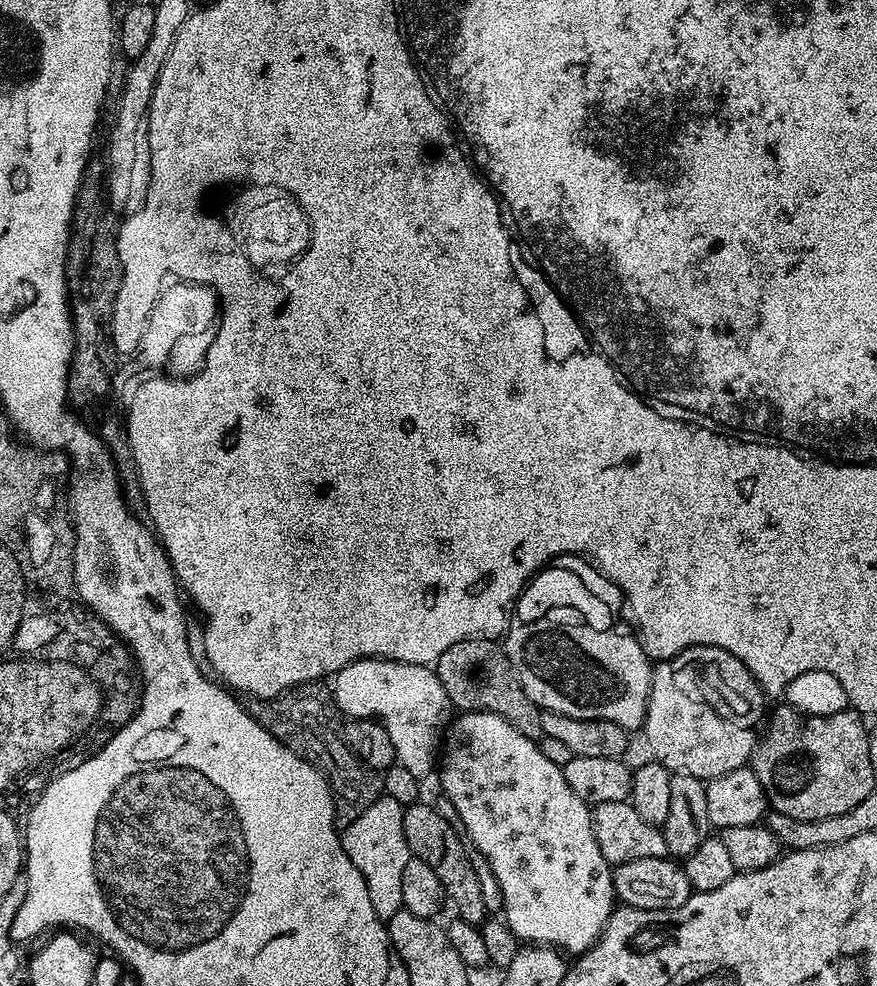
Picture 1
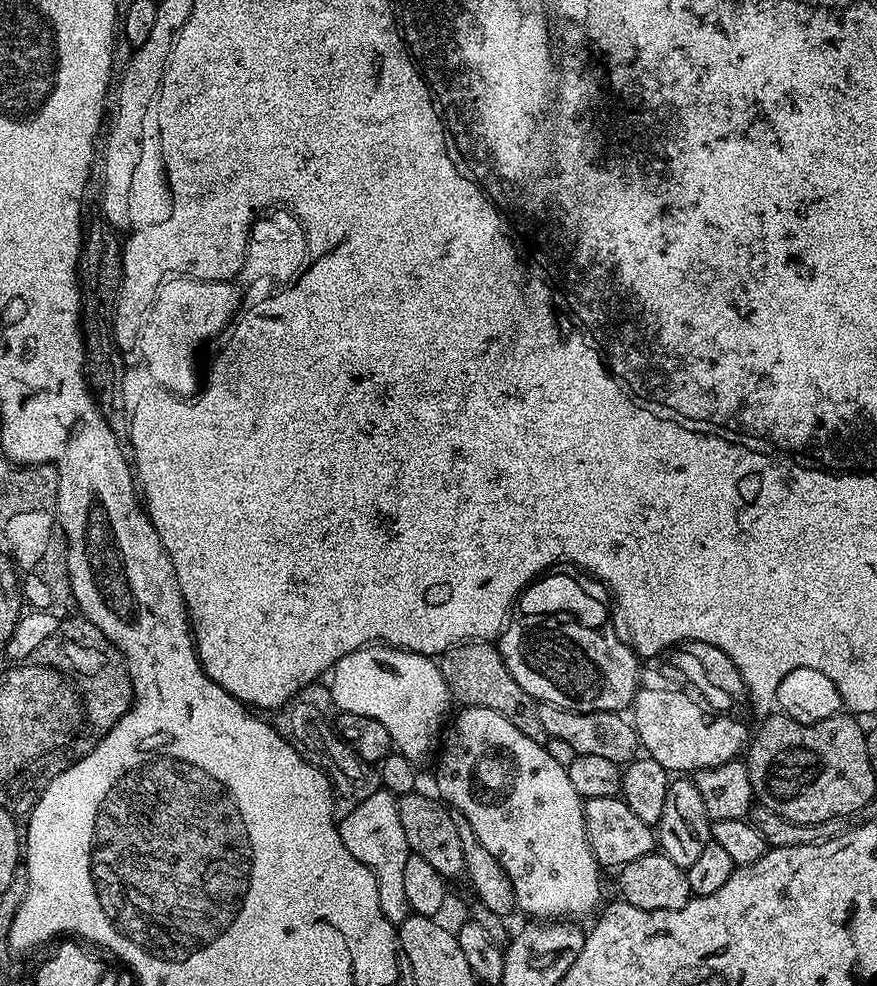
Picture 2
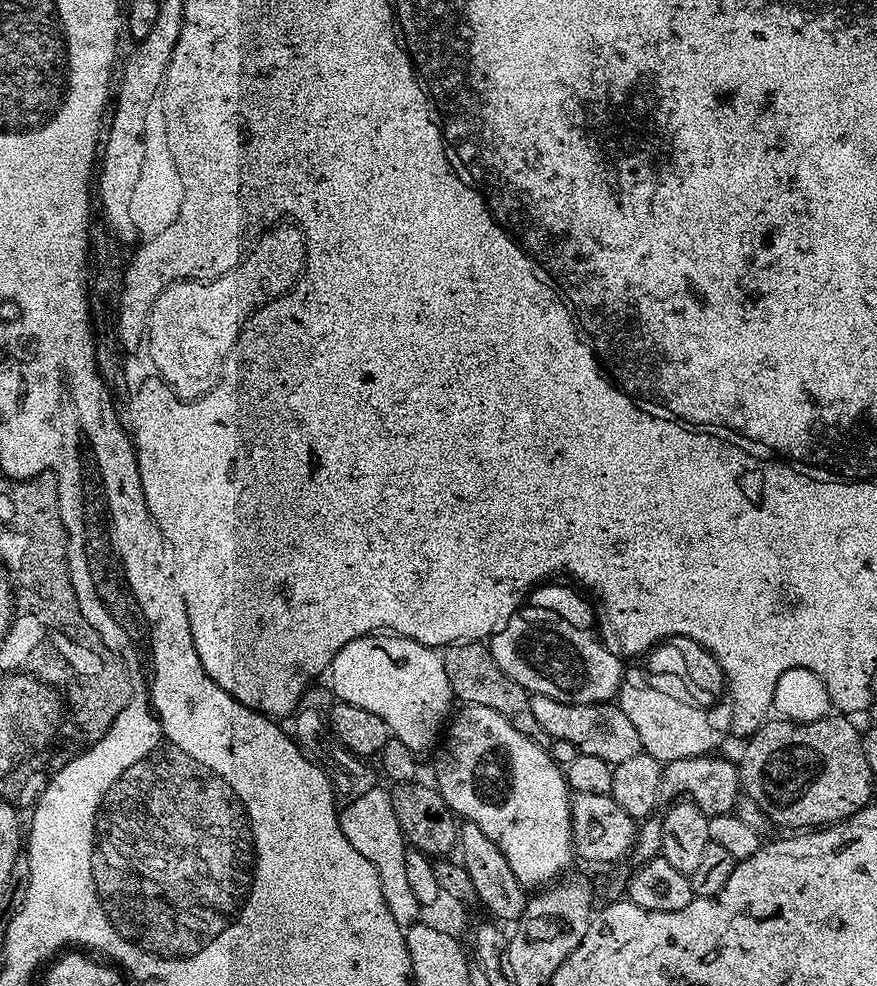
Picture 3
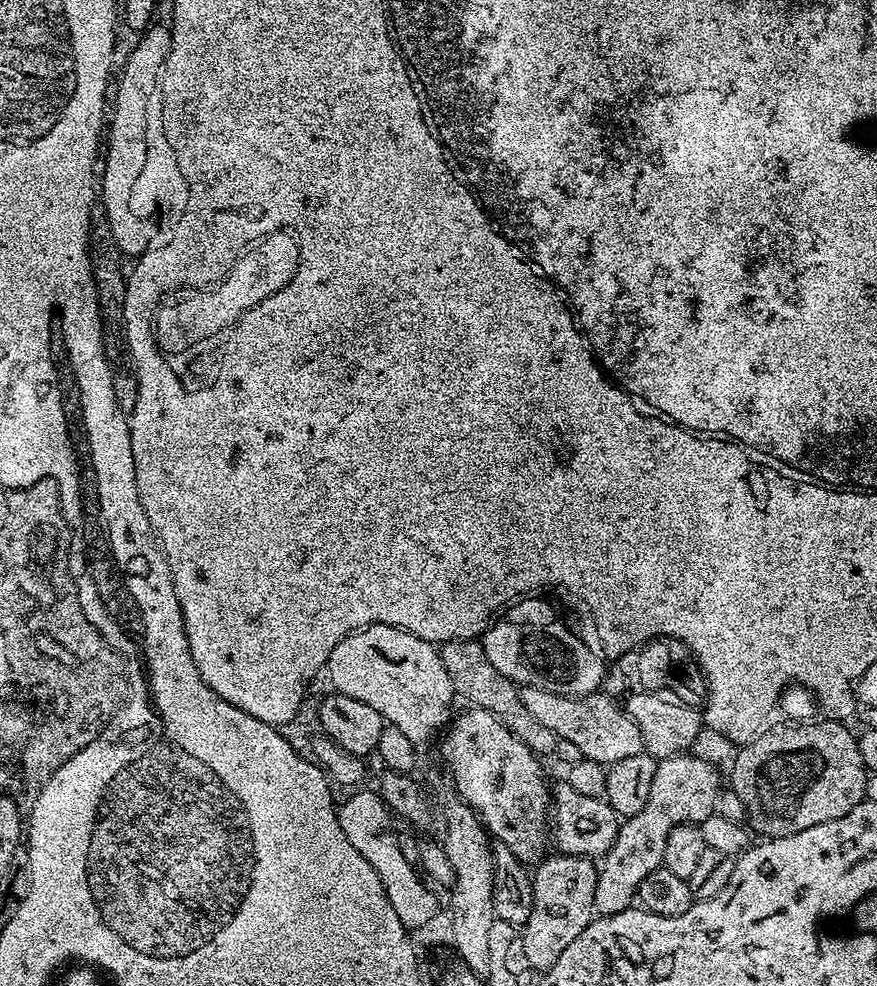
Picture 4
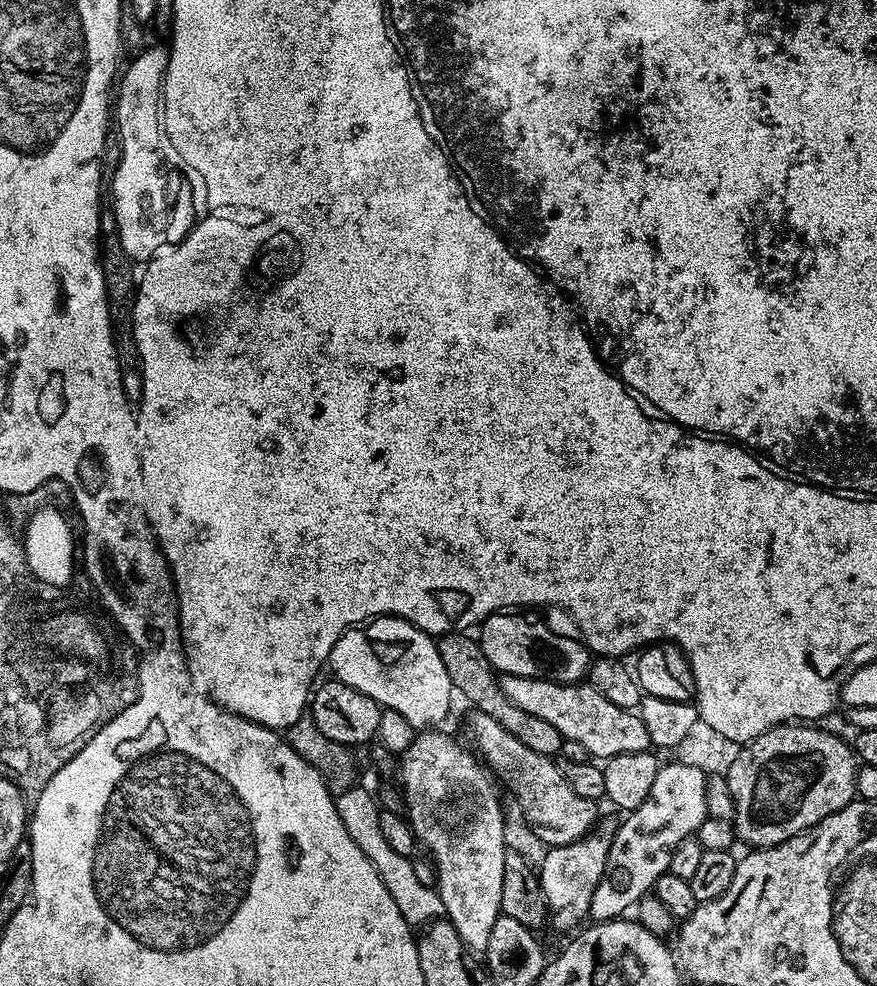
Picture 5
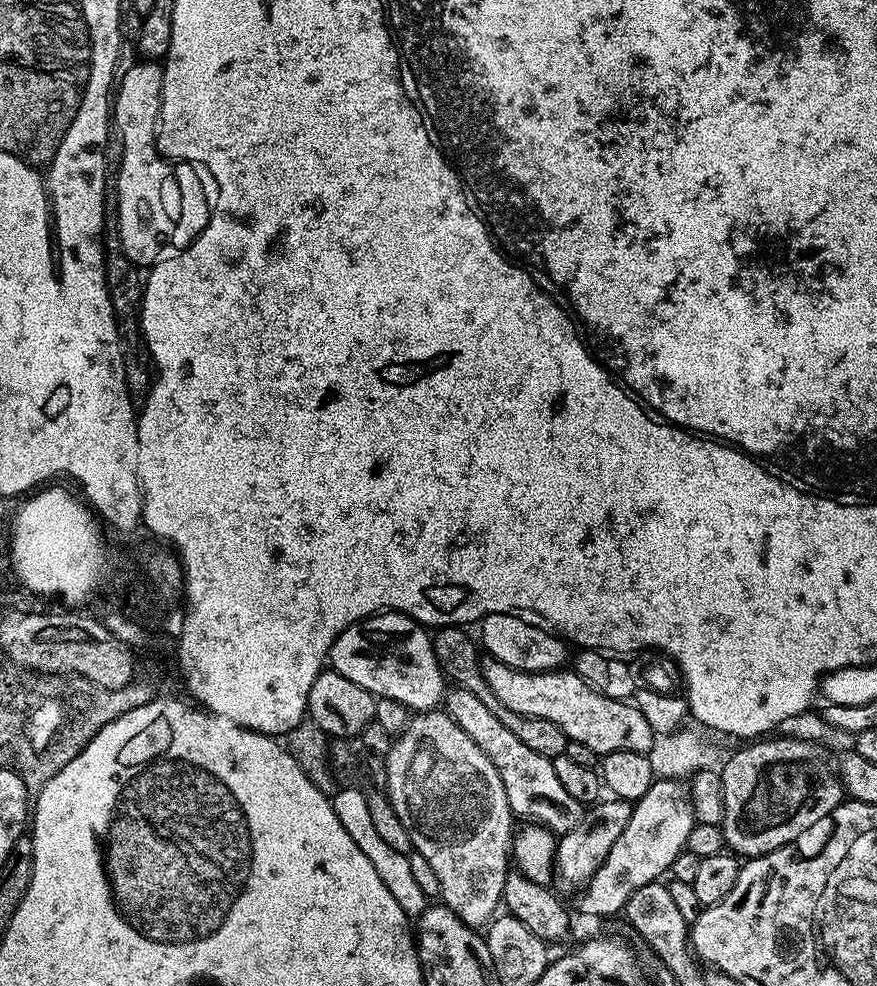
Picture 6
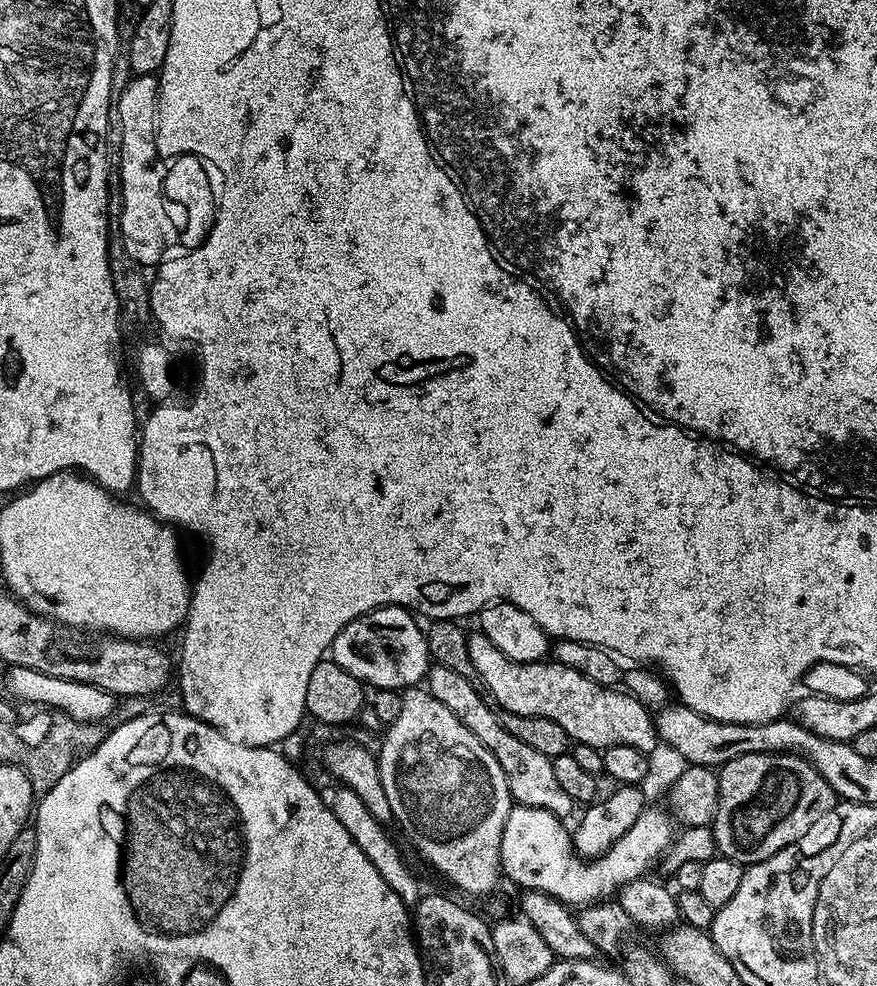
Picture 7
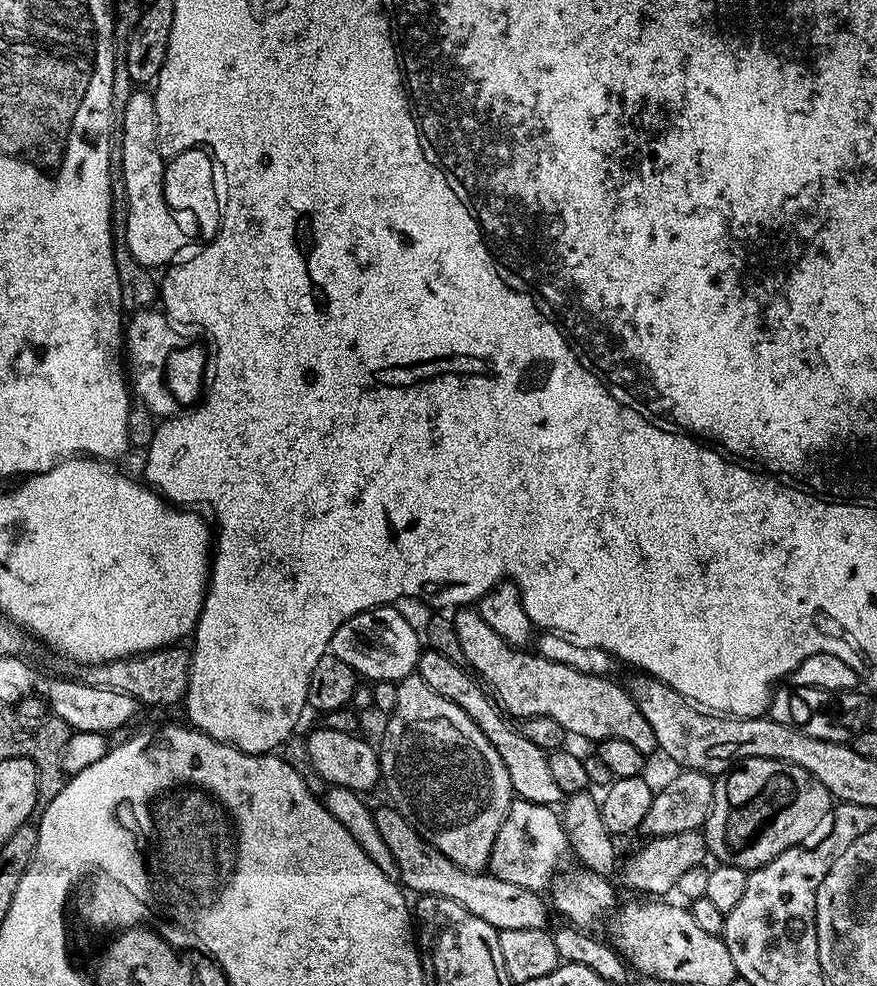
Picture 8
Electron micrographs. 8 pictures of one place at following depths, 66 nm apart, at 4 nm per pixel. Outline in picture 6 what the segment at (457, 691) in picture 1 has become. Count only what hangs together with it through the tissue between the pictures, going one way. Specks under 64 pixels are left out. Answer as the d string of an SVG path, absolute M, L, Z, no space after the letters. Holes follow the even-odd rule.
M460 626L435 629L434 635L431 637L432 646L445 677L455 687L470 690L470 694L474 694L474 698L478 698L478 702L484 703L490 709L490 714L494 714L494 718L498 718L498 722L502 722L502 726L506 726L506 730L515 734L518 742L523 742L527 748L534 750L534 754L542 754L550 761L556 756L563 756L569 739L562 730L562 726L558 726L558 722L550 722L547 718L514 714L514 710L502 706L502 702L498 702L498 698L494 698L494 690L490 690L490 686L484 684L484 675L480 669L482 663L481 649L478 647L473 633L471 636L468 632L471 631Z

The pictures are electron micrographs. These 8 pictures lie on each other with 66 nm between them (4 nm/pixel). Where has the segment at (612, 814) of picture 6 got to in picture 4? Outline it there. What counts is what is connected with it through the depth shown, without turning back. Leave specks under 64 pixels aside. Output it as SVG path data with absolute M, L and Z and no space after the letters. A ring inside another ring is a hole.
M563 854L545 855L535 868L531 873L534 902L530 918L522 926L522 946L533 970L546 970L594 919L598 868L587 856Z

